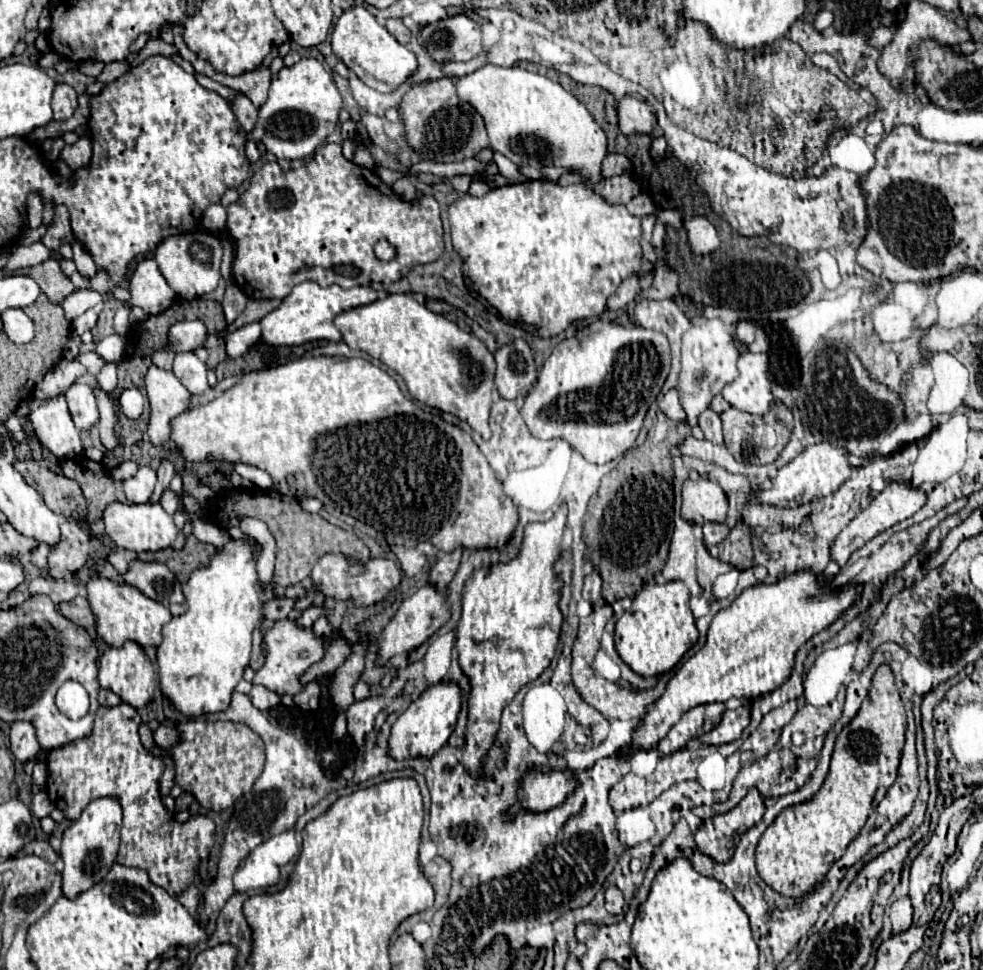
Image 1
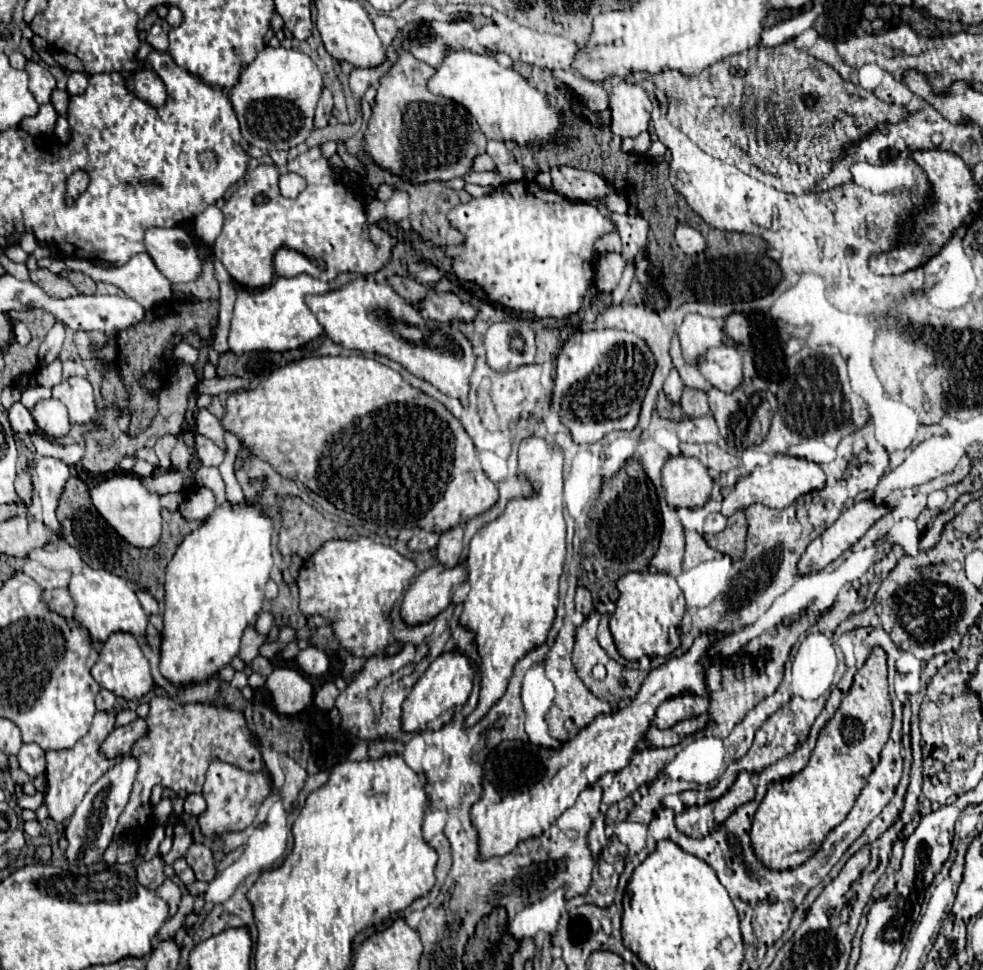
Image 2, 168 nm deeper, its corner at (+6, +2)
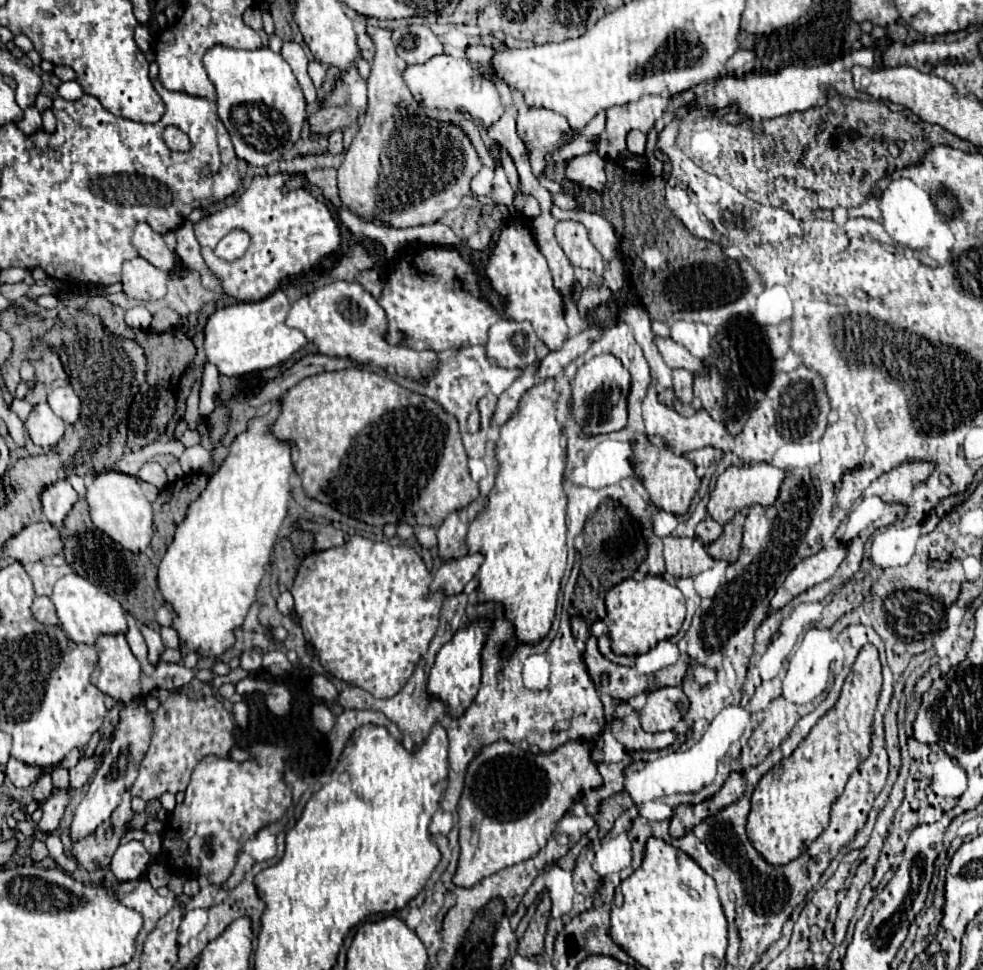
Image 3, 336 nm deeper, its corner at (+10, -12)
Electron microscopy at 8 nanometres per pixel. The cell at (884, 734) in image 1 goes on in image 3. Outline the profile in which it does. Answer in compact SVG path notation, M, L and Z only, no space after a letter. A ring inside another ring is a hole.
M864 646L844 680L836 706L816 722L808 738L784 762L768 770L756 784L750 798L746 832L766 862L776 866L788 864L828 828L832 802L842 794L850 774L870 754L872 718L880 688L882 670L878 650Z

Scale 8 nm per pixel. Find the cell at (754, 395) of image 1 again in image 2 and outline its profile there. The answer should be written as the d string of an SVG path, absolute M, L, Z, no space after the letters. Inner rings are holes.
M734 346L712 348L706 354L706 362L698 366L700 374L722 392L732 394L744 382L742 354Z

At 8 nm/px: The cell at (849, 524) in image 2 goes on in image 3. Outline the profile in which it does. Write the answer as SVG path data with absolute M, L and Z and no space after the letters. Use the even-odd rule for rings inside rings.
M836 542L834 546L820 550L818 554L814 554L810 558L804 558L804 562L800 562L788 574L784 584L776 590L776 594L770 602L770 612L776 612L776 610L784 608L798 594L802 594L808 588L828 580L836 572L836 568L840 566L844 556L846 556L846 546Z

